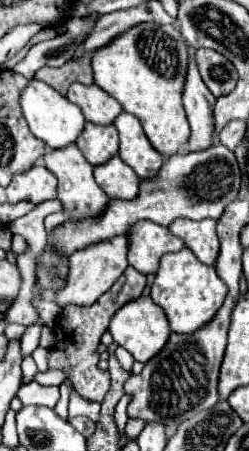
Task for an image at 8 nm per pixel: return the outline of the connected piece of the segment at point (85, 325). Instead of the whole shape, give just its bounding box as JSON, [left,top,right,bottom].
[48,267,146,403]

